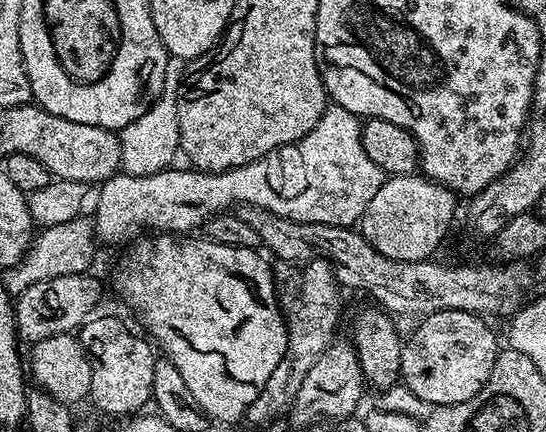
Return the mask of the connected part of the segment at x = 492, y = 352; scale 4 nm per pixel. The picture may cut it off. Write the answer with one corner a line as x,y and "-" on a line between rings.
442,309
421,318
422,323
403,342
401,382
432,405
466,402
480,392
500,351
496,337
479,314

